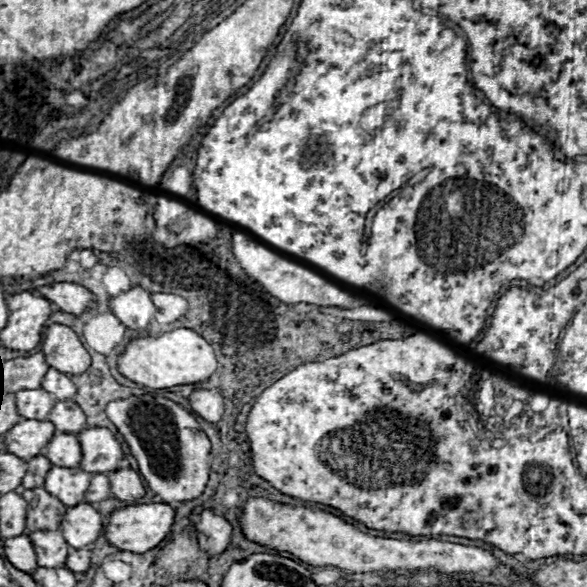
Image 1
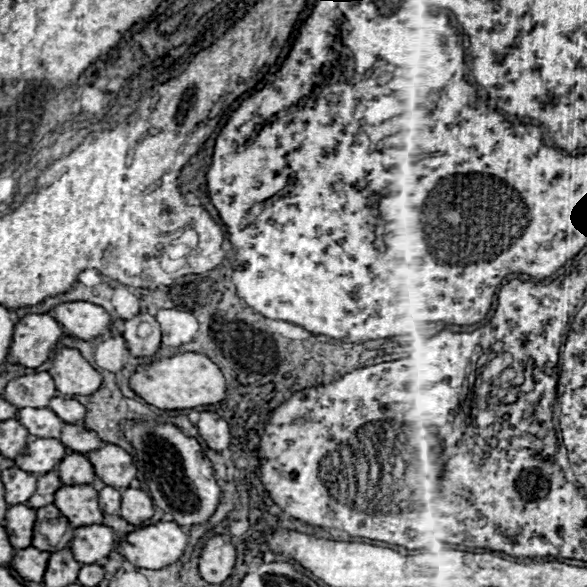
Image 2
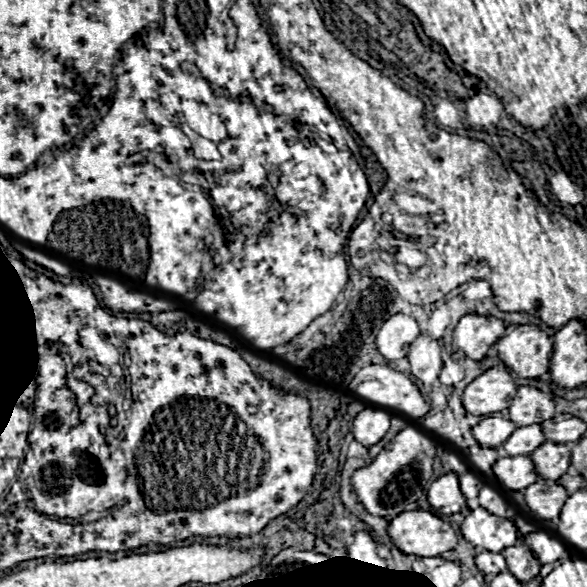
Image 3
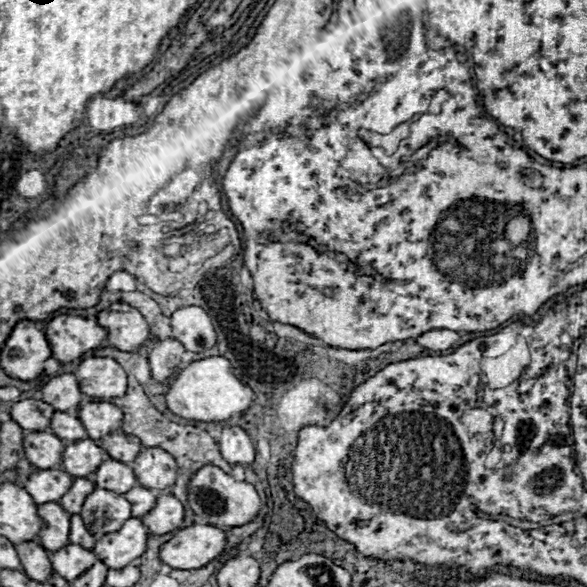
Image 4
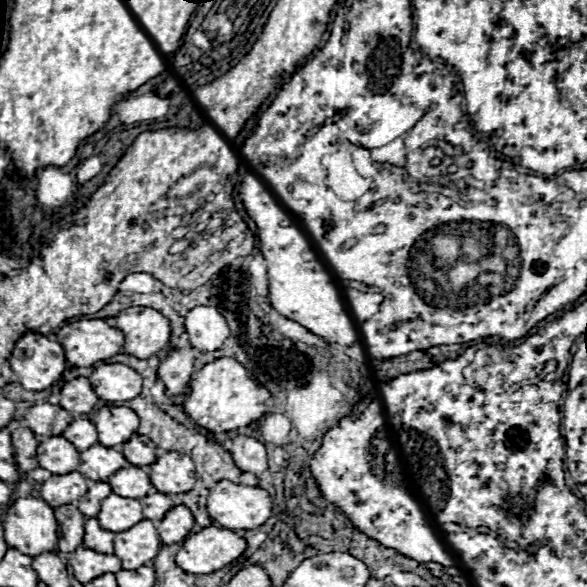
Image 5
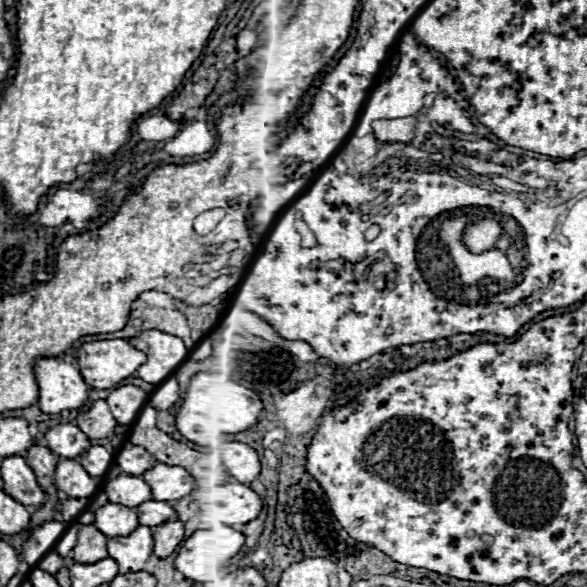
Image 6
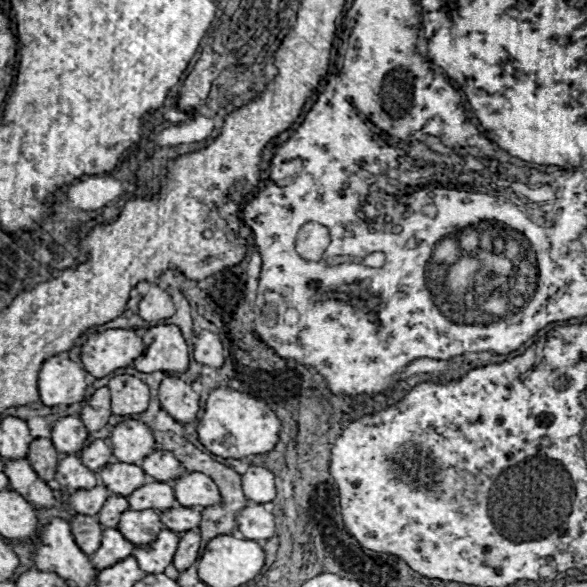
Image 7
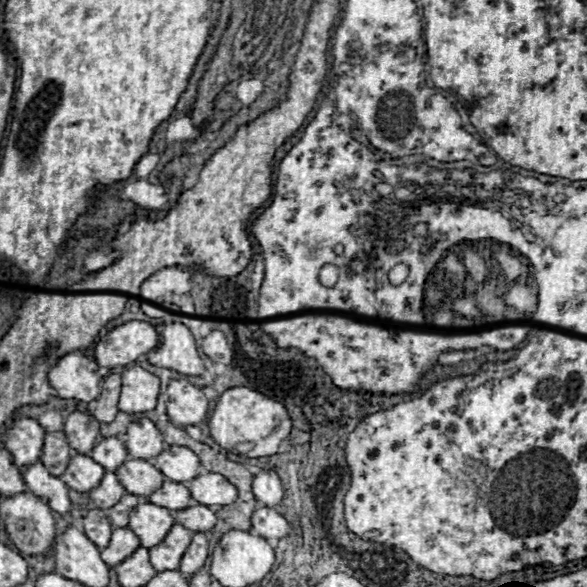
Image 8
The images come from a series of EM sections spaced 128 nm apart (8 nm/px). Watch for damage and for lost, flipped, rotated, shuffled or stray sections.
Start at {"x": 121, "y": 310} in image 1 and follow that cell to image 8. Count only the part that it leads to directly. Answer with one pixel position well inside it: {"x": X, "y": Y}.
{"x": 186, "y": 405}

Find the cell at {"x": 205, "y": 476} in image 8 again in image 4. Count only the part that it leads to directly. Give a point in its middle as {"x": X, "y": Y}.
{"x": 156, "y": 469}

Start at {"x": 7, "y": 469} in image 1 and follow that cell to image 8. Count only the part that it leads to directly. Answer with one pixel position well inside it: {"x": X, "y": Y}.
{"x": 107, "y": 494}

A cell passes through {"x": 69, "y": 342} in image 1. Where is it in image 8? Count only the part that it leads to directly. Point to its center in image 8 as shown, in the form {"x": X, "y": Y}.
{"x": 139, "y": 388}

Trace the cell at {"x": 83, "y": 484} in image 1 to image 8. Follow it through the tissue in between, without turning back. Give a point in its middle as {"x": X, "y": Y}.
{"x": 152, "y": 523}

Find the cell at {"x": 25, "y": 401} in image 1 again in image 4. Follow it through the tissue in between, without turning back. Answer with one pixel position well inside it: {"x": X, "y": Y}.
{"x": 67, "y": 427}

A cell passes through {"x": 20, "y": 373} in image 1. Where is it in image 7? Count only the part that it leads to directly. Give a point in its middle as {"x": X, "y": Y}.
{"x": 95, "y": 414}

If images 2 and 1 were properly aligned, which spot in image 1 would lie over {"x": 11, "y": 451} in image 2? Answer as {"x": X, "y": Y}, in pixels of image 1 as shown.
{"x": 14, "y": 438}

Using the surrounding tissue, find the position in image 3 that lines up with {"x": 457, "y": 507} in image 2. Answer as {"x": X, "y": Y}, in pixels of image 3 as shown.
{"x": 132, "y": 506}

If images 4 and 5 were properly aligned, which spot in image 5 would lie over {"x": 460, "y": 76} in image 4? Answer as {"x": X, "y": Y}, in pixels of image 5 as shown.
{"x": 447, "y": 84}

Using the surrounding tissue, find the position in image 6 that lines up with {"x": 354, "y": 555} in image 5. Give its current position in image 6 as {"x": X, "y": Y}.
{"x": 331, "y": 555}

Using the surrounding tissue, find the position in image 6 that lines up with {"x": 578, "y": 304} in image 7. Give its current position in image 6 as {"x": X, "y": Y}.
{"x": 572, "y": 294}

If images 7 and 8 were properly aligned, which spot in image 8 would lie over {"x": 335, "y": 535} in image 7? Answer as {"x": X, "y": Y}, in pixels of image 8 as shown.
{"x": 335, "y": 532}

